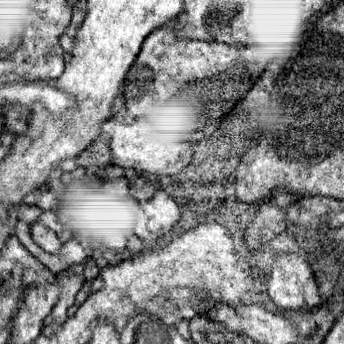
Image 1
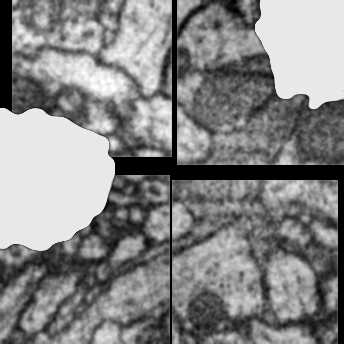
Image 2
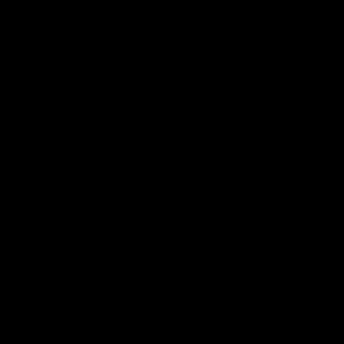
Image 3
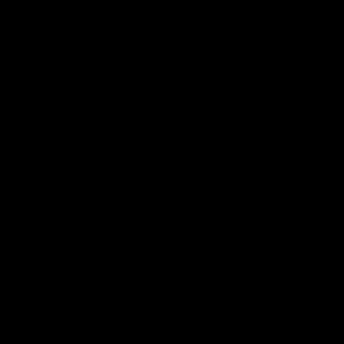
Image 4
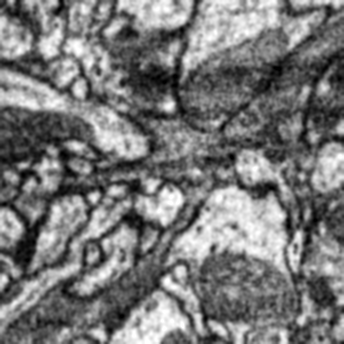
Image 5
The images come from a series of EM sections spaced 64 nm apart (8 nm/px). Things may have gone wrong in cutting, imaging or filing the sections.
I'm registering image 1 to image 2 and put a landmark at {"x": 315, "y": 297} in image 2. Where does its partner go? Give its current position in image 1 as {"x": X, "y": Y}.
{"x": 309, "y": 280}

